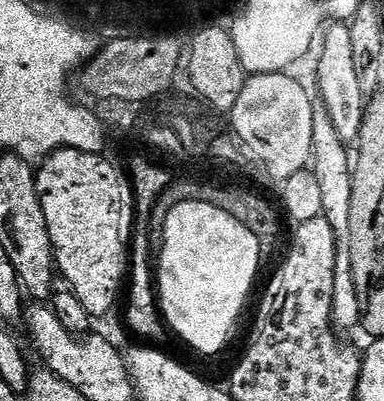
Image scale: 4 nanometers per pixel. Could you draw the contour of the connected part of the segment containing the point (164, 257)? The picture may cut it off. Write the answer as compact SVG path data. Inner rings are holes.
M195 201L176 204L176 208L168 212L168 220L162 228L160 253L156 258L156 289L167 327L202 354L220 353L250 298L250 289L258 278L258 262L262 261L262 249L256 236L252 236L240 220L224 212L224 208Z

